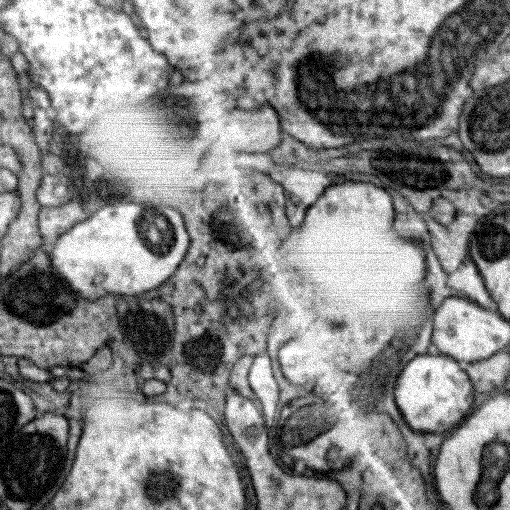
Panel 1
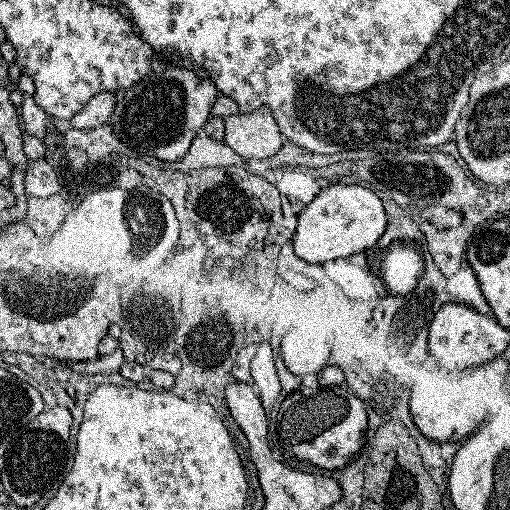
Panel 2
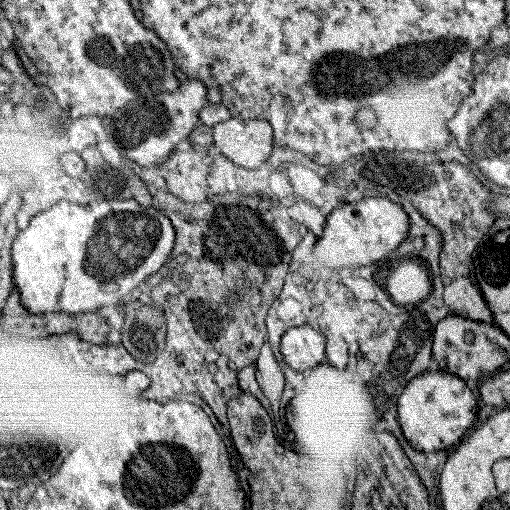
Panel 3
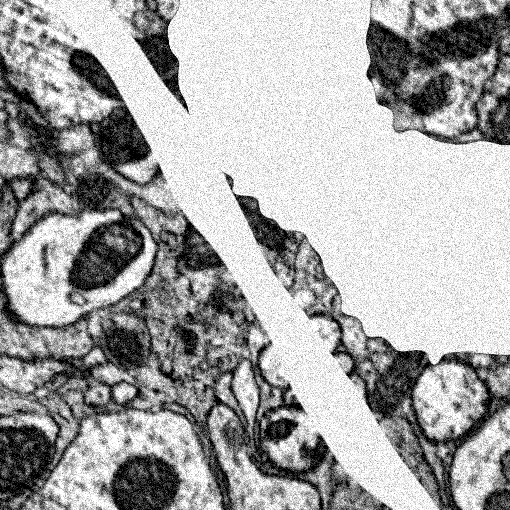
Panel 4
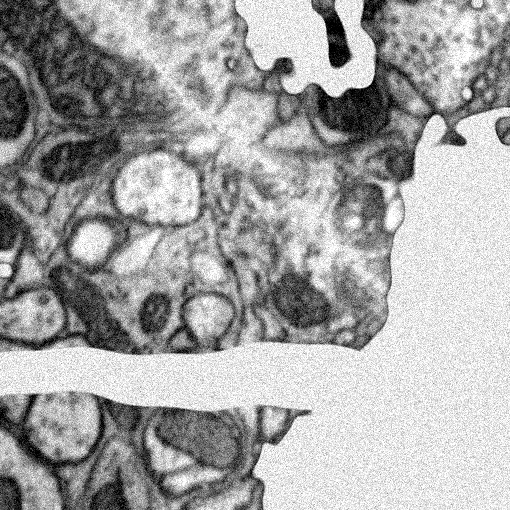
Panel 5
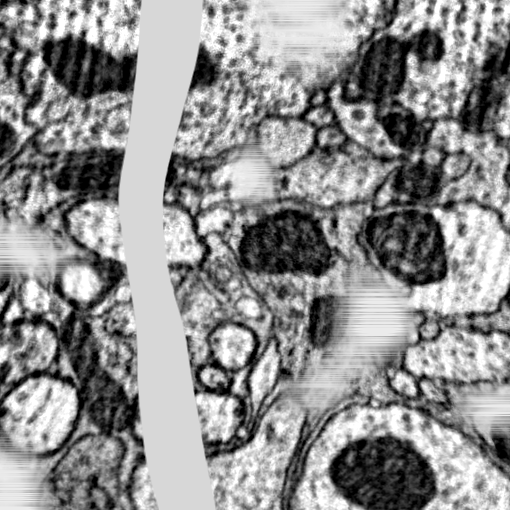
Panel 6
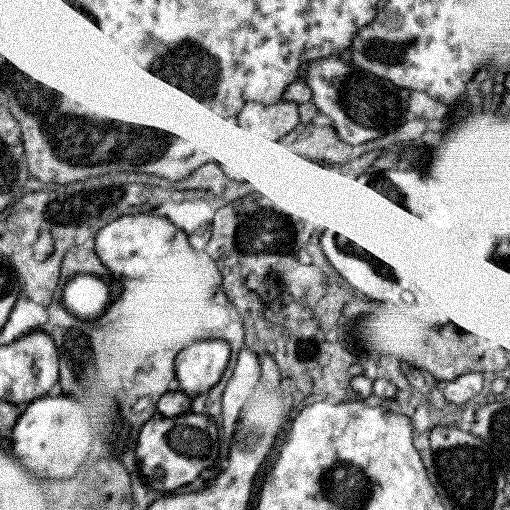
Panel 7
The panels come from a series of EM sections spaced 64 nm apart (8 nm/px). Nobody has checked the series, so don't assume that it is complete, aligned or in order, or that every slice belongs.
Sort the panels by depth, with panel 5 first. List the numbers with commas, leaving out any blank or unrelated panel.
5, 2, 1, 7, 4, 3, 6

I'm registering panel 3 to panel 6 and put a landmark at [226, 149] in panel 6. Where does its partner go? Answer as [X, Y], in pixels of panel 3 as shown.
[299, 149]

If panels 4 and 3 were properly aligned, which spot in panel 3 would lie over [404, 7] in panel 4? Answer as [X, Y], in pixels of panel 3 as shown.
[374, 30]

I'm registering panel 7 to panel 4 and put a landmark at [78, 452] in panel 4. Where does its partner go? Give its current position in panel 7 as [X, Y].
[409, 462]

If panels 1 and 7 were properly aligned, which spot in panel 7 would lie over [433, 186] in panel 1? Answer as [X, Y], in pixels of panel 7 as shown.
[53, 225]

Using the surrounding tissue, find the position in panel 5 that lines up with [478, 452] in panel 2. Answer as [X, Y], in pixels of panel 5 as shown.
[34, 478]

